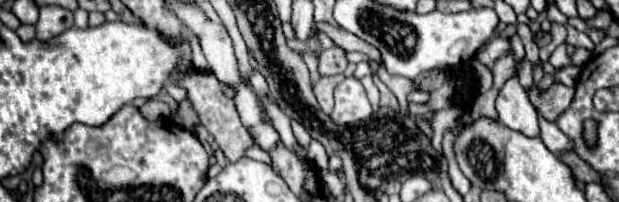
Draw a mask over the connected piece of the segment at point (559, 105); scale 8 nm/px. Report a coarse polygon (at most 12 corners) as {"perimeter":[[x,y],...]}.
{"perimeter":[[556,81],[546,93],[534,87],[530,101],[548,121],[572,103],[574,87]]}

